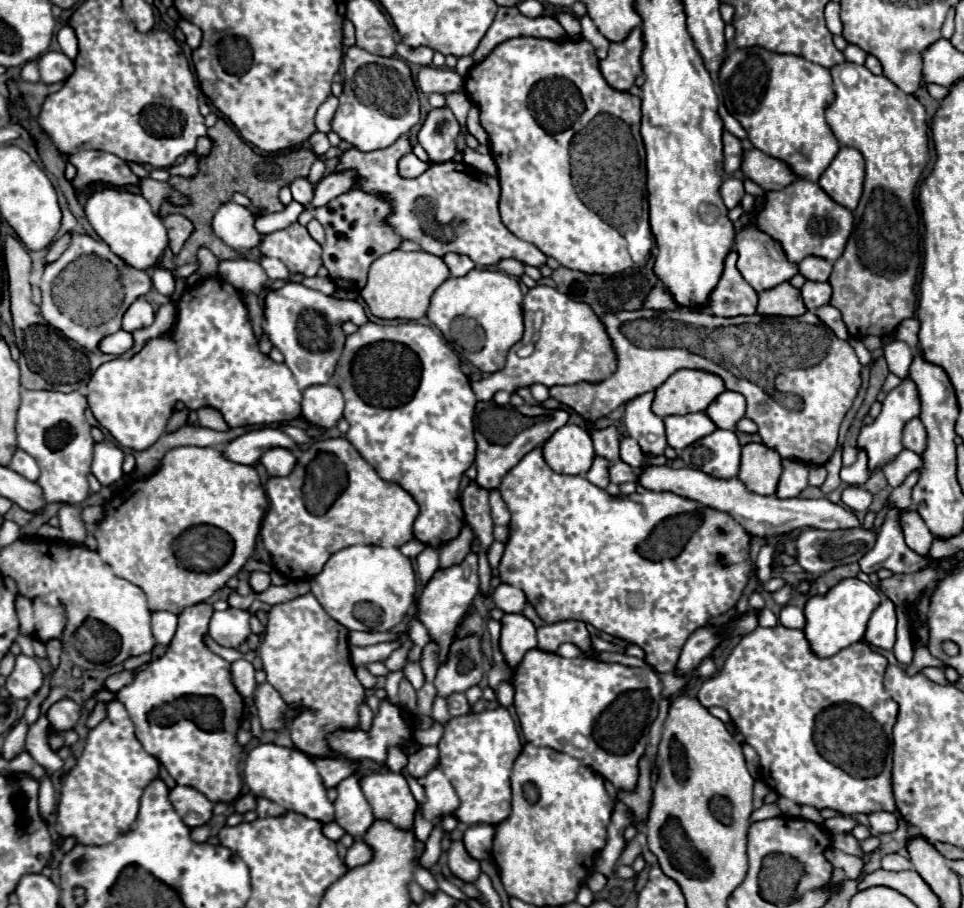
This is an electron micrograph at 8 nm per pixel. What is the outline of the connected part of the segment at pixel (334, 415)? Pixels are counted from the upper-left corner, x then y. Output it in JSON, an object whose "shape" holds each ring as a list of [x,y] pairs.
{"shape":[[[320,384],[304,390],[302,416],[320,428],[332,428],[342,418],[344,398],[332,384]]]}

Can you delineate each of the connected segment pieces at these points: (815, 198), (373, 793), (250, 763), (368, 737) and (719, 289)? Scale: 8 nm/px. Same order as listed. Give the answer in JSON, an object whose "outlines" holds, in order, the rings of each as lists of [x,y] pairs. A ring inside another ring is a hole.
{"outlines":[[[[798,178],[788,188],[766,192],[766,202],[756,218],[756,228],[766,232],[772,240],[780,242],[786,258],[798,264],[806,256],[818,256],[834,262],[842,252],[844,244],[852,232],[852,212],[836,204],[818,182]]],[[[364,774],[360,778],[360,788],[372,804],[376,818],[386,818],[400,828],[412,828],[416,800],[402,774]]],[[[260,744],[248,752],[244,762],[244,780],[256,796],[264,796],[278,802],[288,812],[298,812],[306,818],[322,824],[334,822],[334,804],[326,796],[324,782],[314,762],[296,748],[284,748],[276,744]]],[[[388,700],[380,702],[380,712],[374,716],[374,724],[372,724],[370,732],[362,732],[360,728],[356,728],[356,730],[336,730],[328,736],[330,748],[334,752],[338,752],[340,756],[350,756],[354,760],[372,758],[376,762],[386,762],[386,750],[390,746],[408,746],[410,740],[412,740],[410,724],[406,724],[402,710],[394,704],[390,704]]],[[[730,252],[726,258],[724,274],[710,296],[710,304],[706,310],[716,316],[740,316],[756,312],[758,294],[752,292],[752,286],[740,276],[736,268],[736,252]]]]}

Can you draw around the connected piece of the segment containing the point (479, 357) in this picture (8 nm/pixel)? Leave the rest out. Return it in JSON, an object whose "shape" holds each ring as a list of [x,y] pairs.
{"shape":[[[474,268],[460,278],[450,276],[434,292],[426,316],[452,344],[456,354],[468,358],[482,372],[500,372],[508,350],[520,342],[524,332],[522,290],[518,280],[502,270]]]}

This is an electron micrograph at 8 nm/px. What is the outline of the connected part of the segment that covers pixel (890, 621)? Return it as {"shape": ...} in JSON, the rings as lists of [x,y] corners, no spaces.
{"shape":[[[884,598],[882,604],[870,616],[862,640],[868,642],[870,646],[892,650],[896,642],[896,614],[894,614],[894,604],[888,598]]]}

